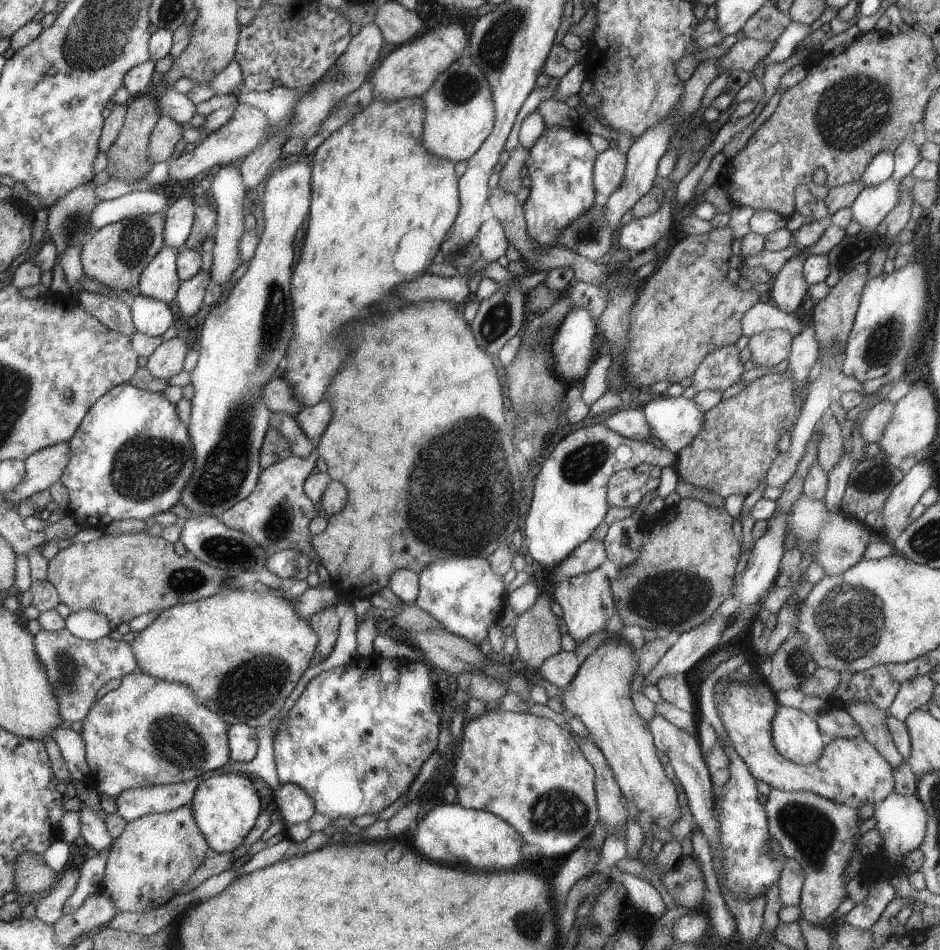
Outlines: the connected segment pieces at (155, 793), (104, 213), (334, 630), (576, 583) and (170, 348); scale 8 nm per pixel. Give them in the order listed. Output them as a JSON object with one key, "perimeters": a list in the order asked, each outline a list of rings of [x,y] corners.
{"perimeters":[[[[200,776],[175,785],[129,788],[115,798],[116,814],[130,822],[150,813],[165,813],[191,805],[194,793],[202,781],[203,777]]],[[[161,189],[134,190],[119,198],[100,201],[90,215],[90,230],[100,230],[110,223],[140,215],[165,214],[168,208],[168,198]]],[[[336,605],[324,607],[310,618],[310,624],[313,625],[320,636],[313,664],[316,664],[318,660],[323,661],[332,652],[334,645],[337,644],[341,616],[335,608]]],[[[600,567],[593,571],[558,581],[558,587],[554,590],[553,600],[563,608],[564,616],[562,619],[568,626],[568,633],[576,640],[578,645],[591,634],[606,630],[610,620],[616,618],[619,613],[611,589],[610,579]]],[[[176,335],[152,352],[145,367],[152,376],[168,381],[171,376],[182,372],[188,350],[184,339]]]]}

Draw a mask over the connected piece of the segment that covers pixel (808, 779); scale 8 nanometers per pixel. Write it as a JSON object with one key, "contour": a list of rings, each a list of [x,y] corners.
{"contour":[[[762,680],[750,683],[719,681],[714,686],[715,707],[731,745],[746,763],[756,780],[769,784],[773,790],[806,791],[834,802],[859,809],[867,802],[882,802],[893,792],[894,779],[891,764],[862,736],[837,738],[825,745],[819,759],[813,765],[799,765],[786,760],[773,743],[772,719],[782,699]]]}

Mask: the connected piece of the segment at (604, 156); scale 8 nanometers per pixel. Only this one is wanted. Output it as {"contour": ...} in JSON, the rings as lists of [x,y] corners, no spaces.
{"contour":[[[610,146],[604,152],[598,153],[593,172],[593,183],[598,189],[598,194],[603,198],[609,197],[624,178],[627,156],[617,148]]]}

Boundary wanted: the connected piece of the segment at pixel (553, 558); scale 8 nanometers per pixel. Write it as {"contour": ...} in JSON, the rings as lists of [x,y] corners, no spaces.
{"contour":[[[604,423],[586,426],[564,437],[540,465],[540,470],[533,477],[534,488],[530,511],[524,522],[524,540],[527,554],[536,564],[542,564],[546,570],[558,567],[582,543],[591,538],[594,529],[604,521],[608,512],[607,486],[610,477],[618,471],[636,468],[639,464],[649,464],[658,468],[675,466],[677,454],[662,451],[648,441],[626,438],[613,431]]]}

